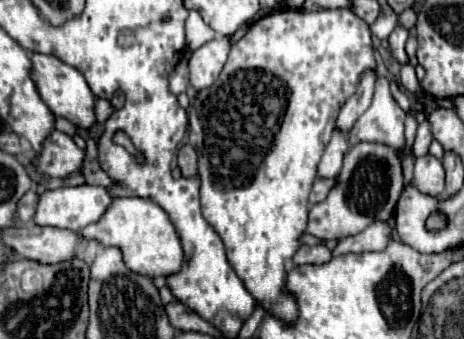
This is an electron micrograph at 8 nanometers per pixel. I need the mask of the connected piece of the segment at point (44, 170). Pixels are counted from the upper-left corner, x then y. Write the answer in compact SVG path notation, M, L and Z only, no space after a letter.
M53 130L45 138L43 148L35 158L35 168L41 176L47 174L49 178L63 178L83 166L83 156L85 150L77 148L71 136Z

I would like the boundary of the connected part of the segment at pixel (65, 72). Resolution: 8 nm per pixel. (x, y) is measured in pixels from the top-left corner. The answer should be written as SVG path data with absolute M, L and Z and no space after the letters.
M33 52L31 54L31 78L37 86L37 92L39 92L41 100L49 106L49 110L55 116L63 116L63 118L71 120L75 126L79 126L83 130L89 130L89 126L95 122L95 114L93 114L95 96L89 90L81 72L77 72L73 66L57 60L55 56Z

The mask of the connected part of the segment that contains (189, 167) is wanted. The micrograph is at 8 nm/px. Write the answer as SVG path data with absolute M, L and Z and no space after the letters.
M183 144L179 148L177 160L179 160L179 168L181 168L185 178L191 178L197 174L197 152L193 150L191 144Z

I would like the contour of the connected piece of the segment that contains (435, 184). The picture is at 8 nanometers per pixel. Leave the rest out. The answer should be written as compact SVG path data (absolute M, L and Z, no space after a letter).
M431 154L415 158L413 168L413 184L419 192L429 196L439 196L445 188L445 170L441 160Z

